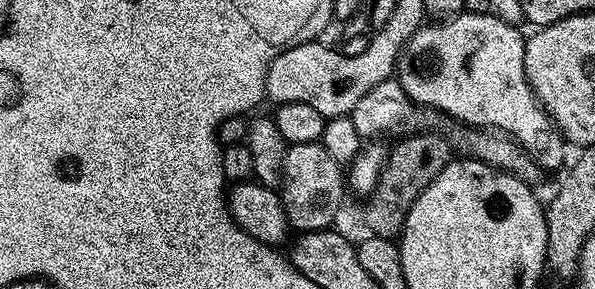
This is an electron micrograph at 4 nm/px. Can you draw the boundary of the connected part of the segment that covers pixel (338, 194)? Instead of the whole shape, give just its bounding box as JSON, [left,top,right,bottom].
[279,142,347,233]

